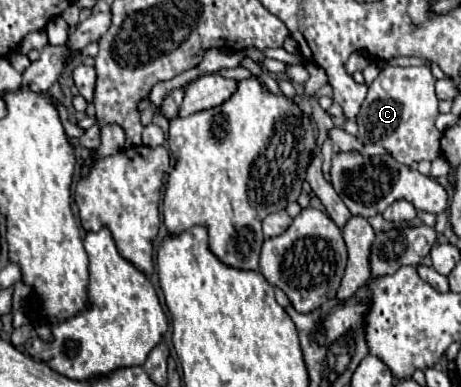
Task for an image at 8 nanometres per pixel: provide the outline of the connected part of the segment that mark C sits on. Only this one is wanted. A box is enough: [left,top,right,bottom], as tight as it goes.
[357,65,441,163]

